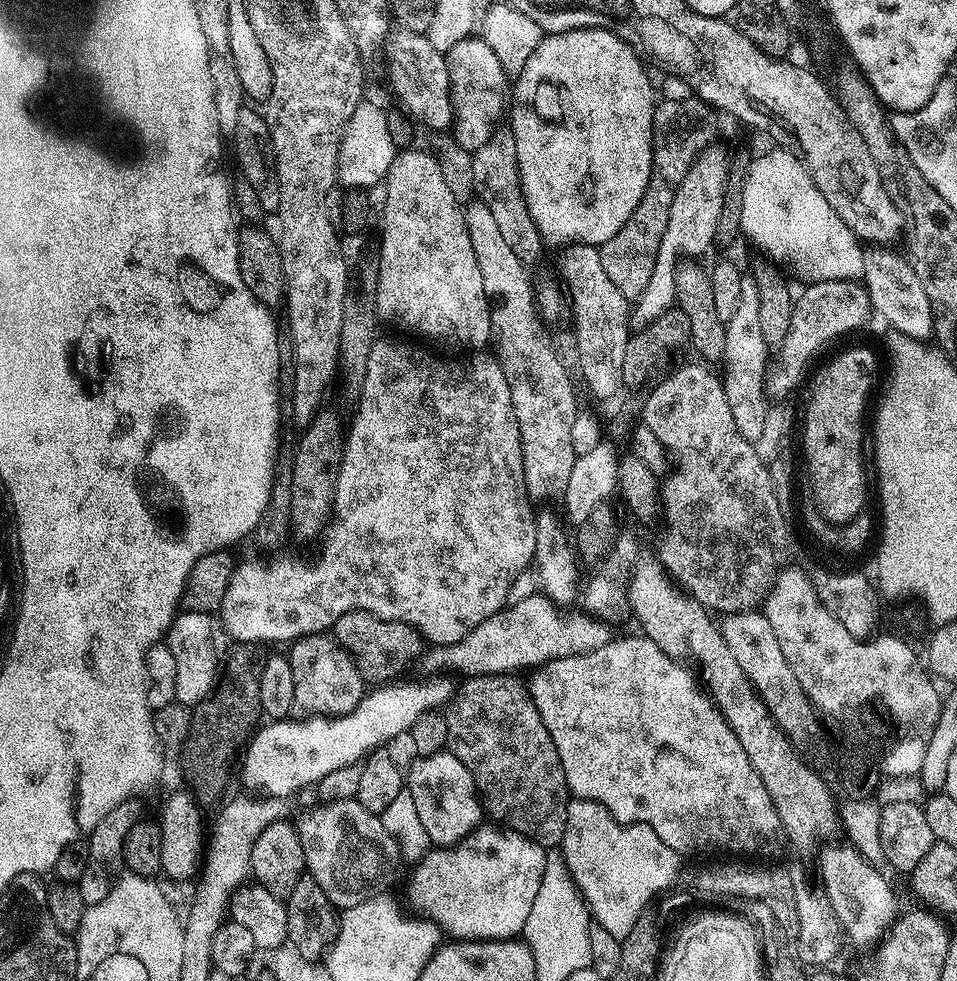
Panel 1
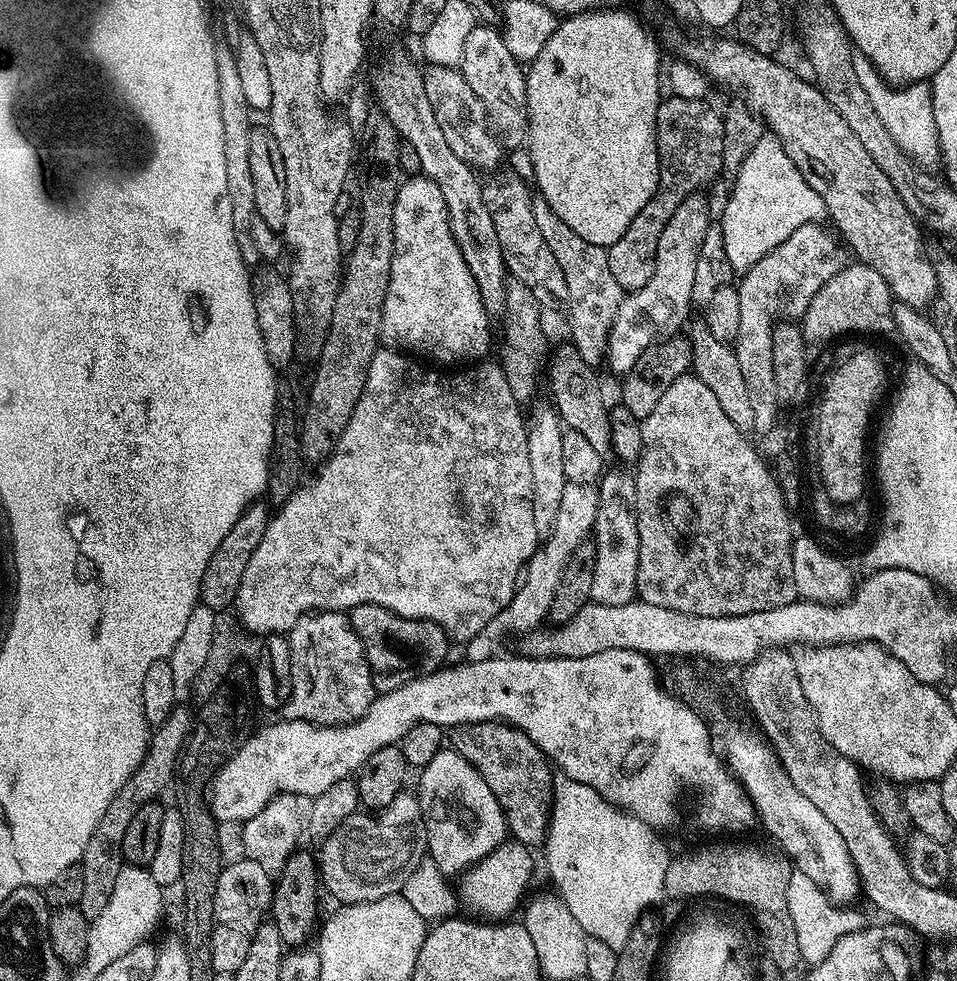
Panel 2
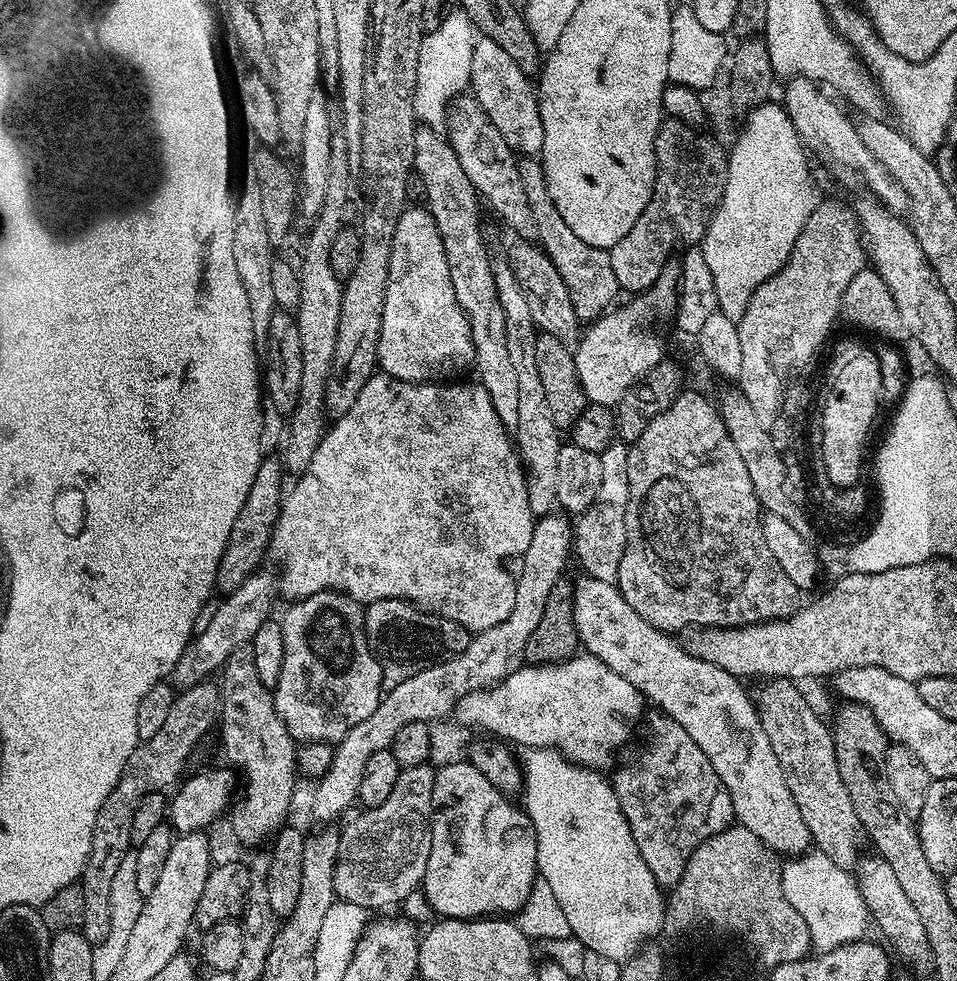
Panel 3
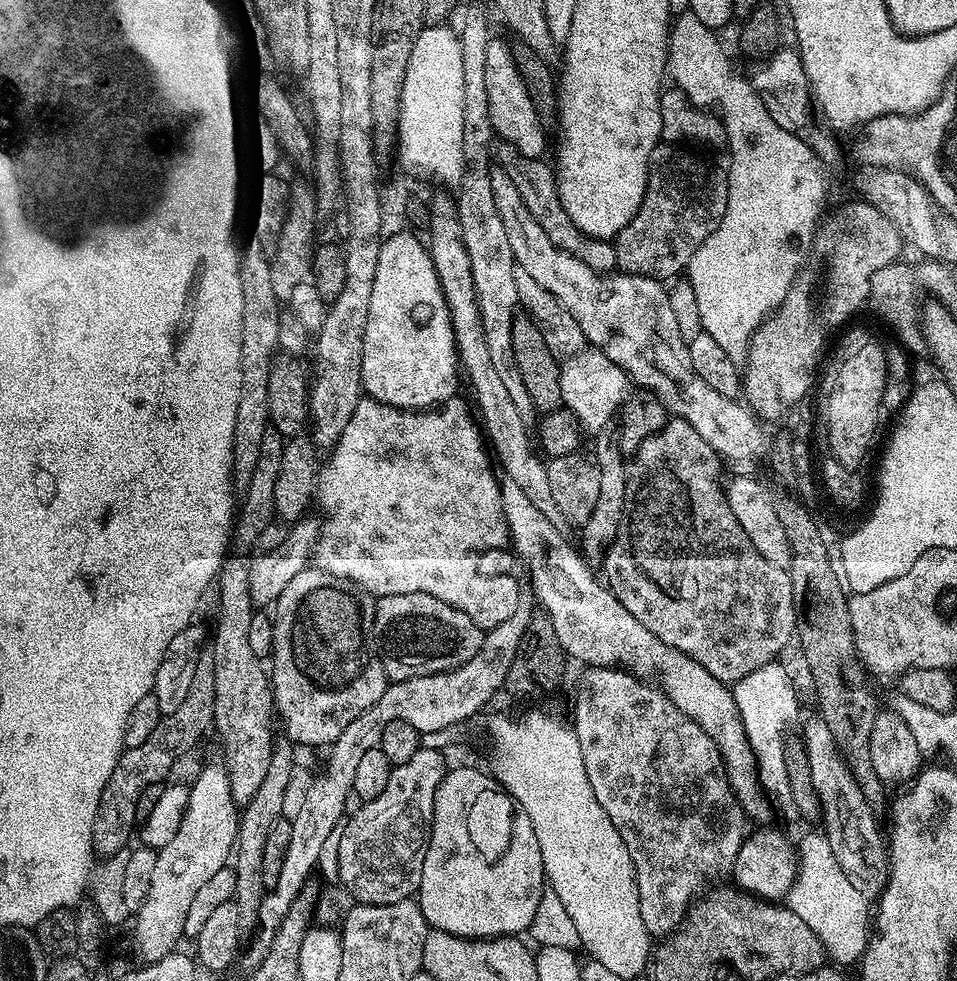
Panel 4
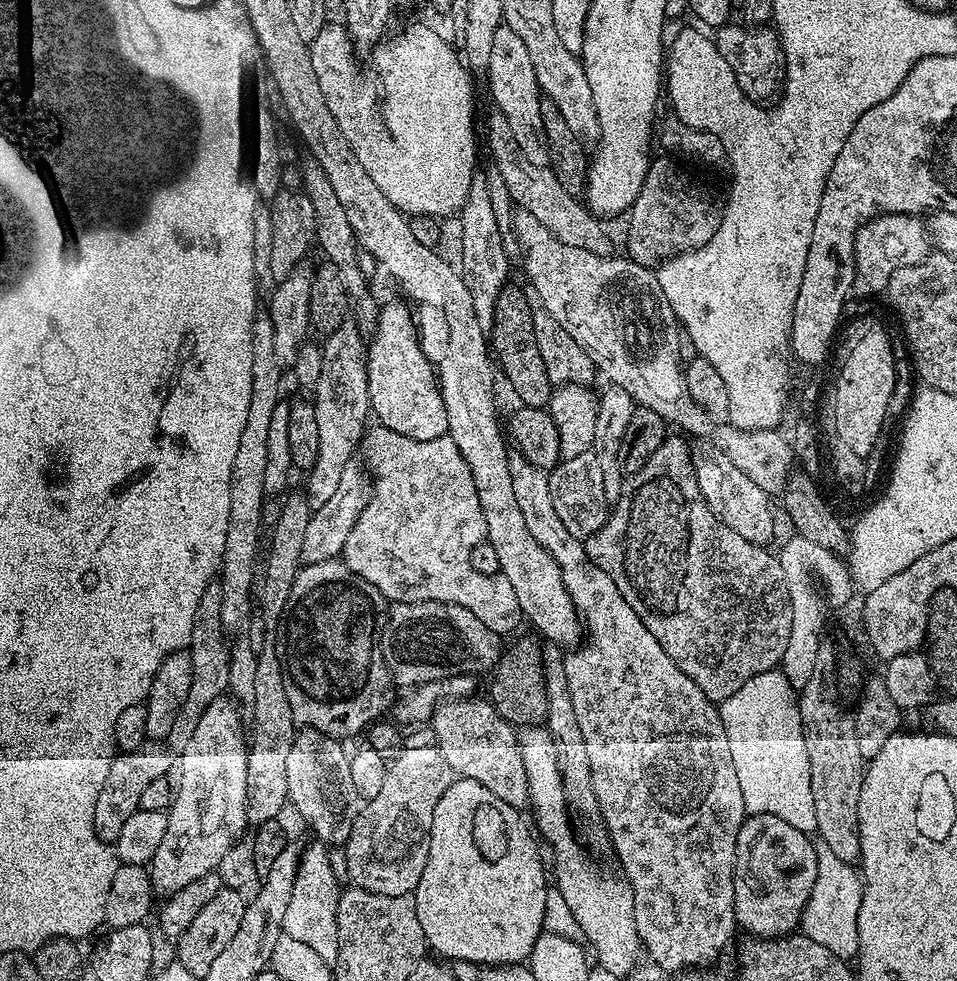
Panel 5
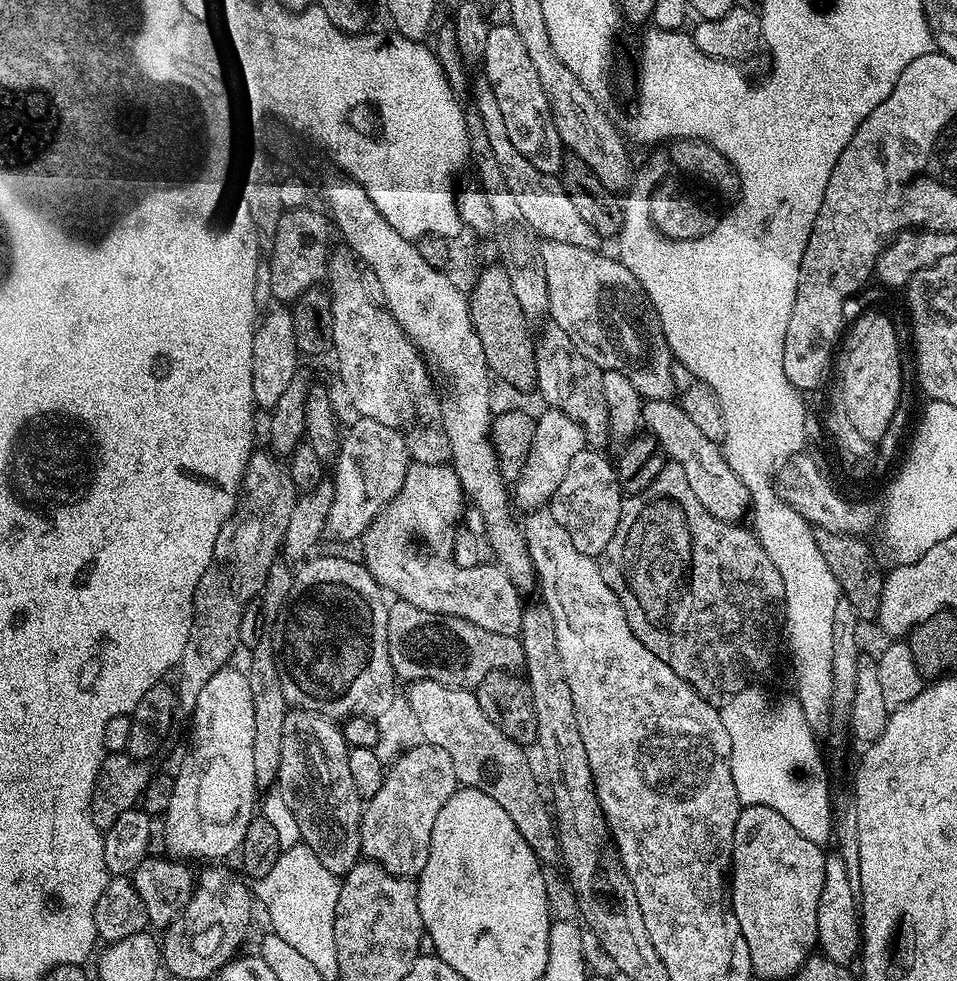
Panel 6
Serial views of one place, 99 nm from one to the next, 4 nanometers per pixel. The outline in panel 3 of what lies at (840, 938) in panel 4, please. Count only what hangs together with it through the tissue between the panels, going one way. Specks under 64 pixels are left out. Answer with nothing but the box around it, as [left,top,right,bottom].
[780,850,870,953]

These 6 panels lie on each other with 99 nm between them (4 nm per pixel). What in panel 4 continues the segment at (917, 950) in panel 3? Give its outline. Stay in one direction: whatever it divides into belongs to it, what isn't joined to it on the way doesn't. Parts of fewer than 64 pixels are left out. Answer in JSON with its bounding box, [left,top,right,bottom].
[802,714,888,900]

